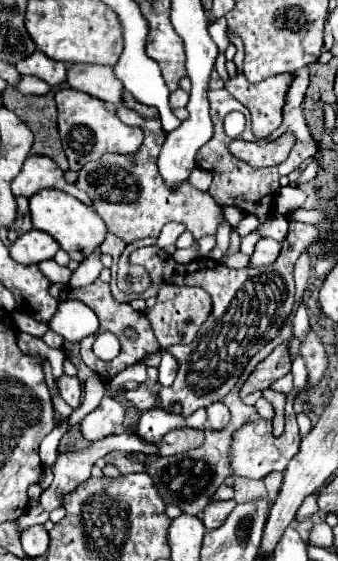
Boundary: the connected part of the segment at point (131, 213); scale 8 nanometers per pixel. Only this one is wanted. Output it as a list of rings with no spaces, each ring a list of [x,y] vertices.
[[[125,105],[117,109],[117,117],[127,125],[141,127],[145,133],[145,143],[133,155],[105,155],[99,161],[83,165],[75,183],[91,197],[93,207],[107,223],[109,233],[121,237],[125,243],[131,243],[143,237],[159,237],[165,223],[179,221],[193,233],[195,241],[199,241],[203,235],[215,235],[217,227],[223,223],[219,221],[223,209],[213,203],[213,197],[207,191],[195,189],[189,181],[185,181],[177,191],[169,191],[159,175],[157,155],[165,141],[161,121],[145,119],[135,109]]]

